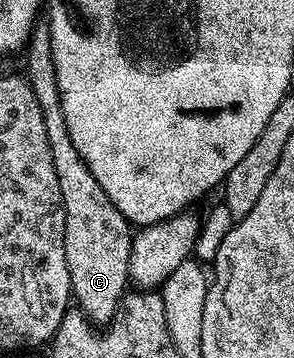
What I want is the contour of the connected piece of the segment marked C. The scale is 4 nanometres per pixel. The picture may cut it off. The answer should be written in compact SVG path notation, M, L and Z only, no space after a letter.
M37 23L37 25L32 28L32 34L29 35L28 44L26 46L26 54L27 53L28 58L24 61L25 70L23 69L23 72L26 74L30 87L34 91L34 99L38 99L38 107L42 110L42 119L46 123L46 139L48 140L50 151L52 152L52 158L54 159L54 171L58 175L58 183L62 187L62 203L64 204L64 210L66 211L66 267L70 271L72 295L75 304L80 304L77 305L79 310L89 321L96 325L105 325L111 321L113 315L116 313L116 309L121 301L124 300L126 290L130 285L128 272L130 271L130 247L132 246L134 229L130 222L122 215L122 211L118 211L118 207L114 207L114 203L110 203L110 195L106 195L106 191L102 191L102 186L98 184L98 179L94 179L94 171L90 171L90 167L86 167L82 155L78 155L78 147L74 147L74 143L70 139L70 131L66 128L66 111L62 111L62 99L58 95L58 75L54 71L54 51L50 47L50 31L48 30L47 24Z

